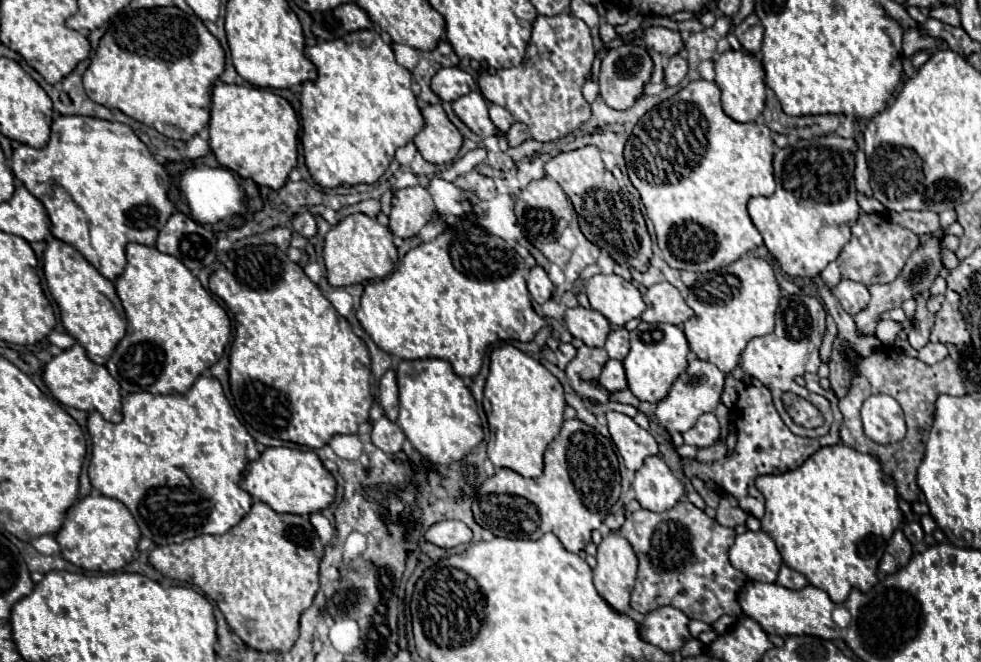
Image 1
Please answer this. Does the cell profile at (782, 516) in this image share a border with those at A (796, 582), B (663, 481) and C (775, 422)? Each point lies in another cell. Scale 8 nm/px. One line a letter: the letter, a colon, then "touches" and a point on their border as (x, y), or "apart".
A: touches (797, 571)
B: apart
C: touches (762, 493)

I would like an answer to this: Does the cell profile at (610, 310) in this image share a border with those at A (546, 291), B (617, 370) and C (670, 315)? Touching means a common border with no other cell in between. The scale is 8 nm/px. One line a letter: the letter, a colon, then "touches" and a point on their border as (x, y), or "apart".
A: apart
B: apart
C: touches (646, 306)

